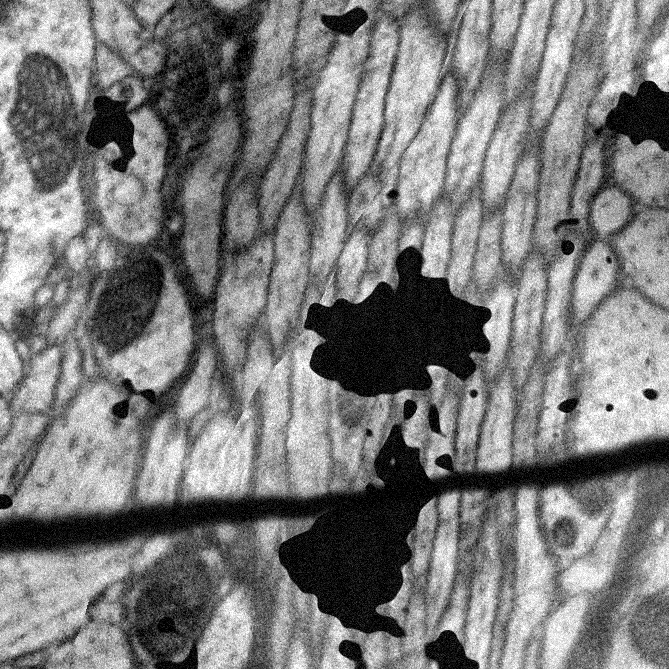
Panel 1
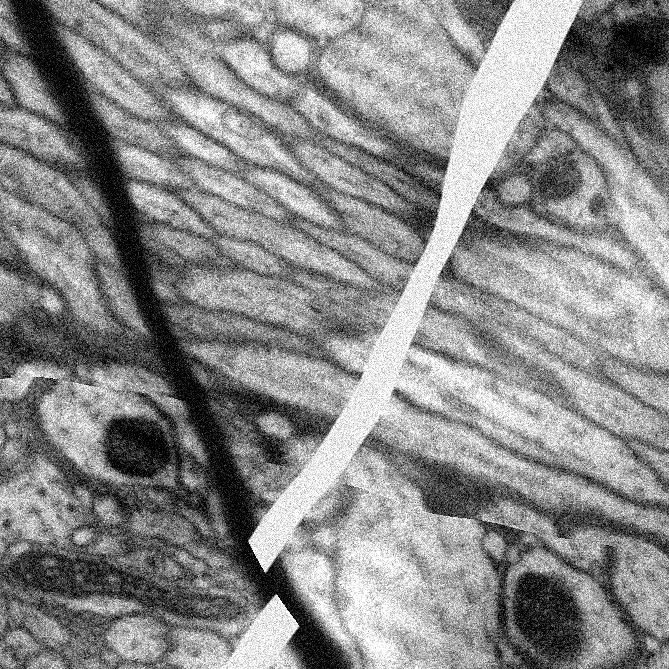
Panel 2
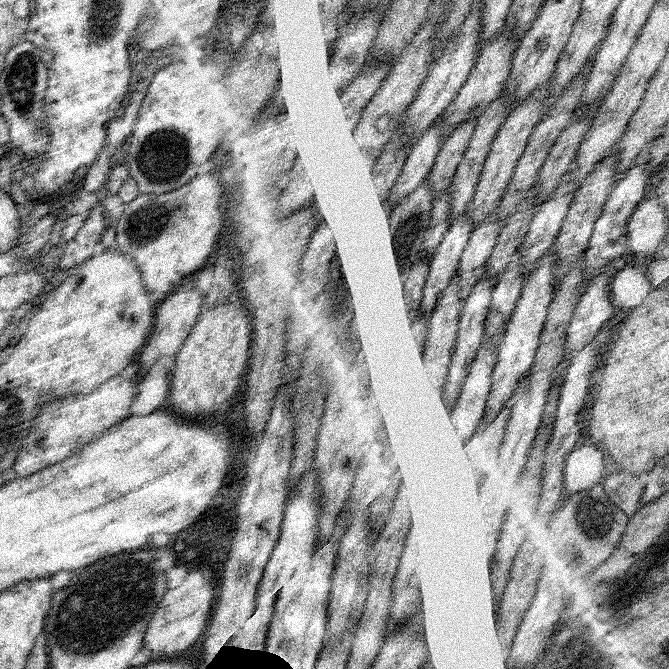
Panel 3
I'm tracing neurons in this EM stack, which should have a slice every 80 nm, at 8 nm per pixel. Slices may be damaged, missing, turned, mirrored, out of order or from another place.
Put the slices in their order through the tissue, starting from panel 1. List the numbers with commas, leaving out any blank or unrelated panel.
1, 3, 2

